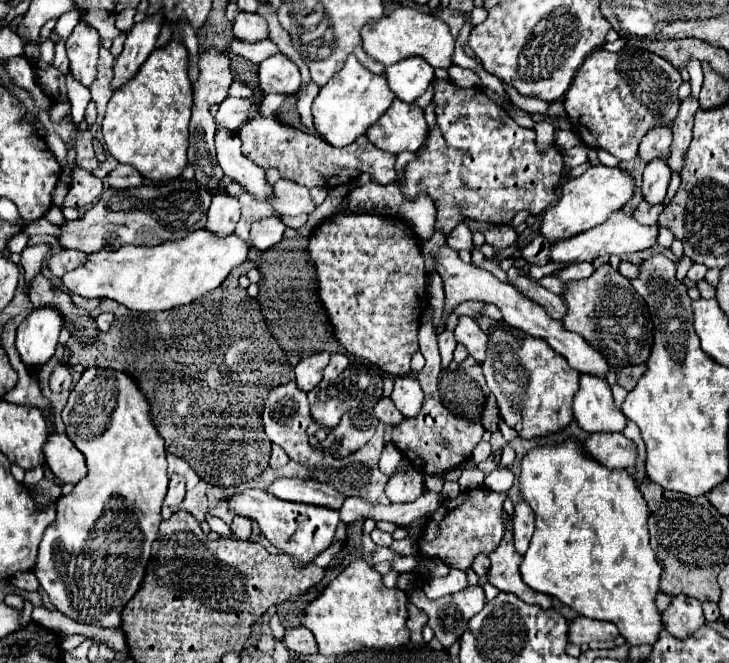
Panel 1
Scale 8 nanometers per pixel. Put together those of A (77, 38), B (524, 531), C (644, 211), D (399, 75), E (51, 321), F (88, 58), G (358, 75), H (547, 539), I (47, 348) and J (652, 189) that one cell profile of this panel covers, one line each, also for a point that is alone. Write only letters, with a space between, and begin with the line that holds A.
A F
B
C
D
E I
G
H
J

